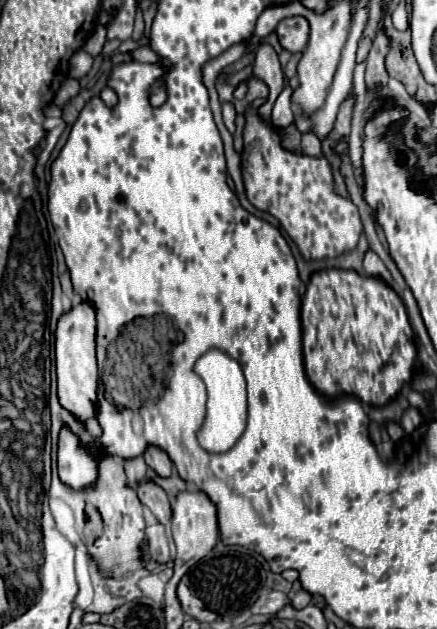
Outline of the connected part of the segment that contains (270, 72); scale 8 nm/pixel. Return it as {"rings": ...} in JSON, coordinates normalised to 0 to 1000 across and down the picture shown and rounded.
{"rings":[[[600,67],[590,73],[590,79],[586,79],[581,121],[600,124],[613,134],[613,140],[618,140],[618,153],[613,153],[609,165],[595,172],[595,181],[604,175],[604,188],[609,188],[609,181],[618,181],[618,172],[622,172],[632,153],[641,149],[641,143],[650,137],[650,118],[645,118],[645,108],[641,108],[641,99],[636,99],[636,86],[609,67]]]}

